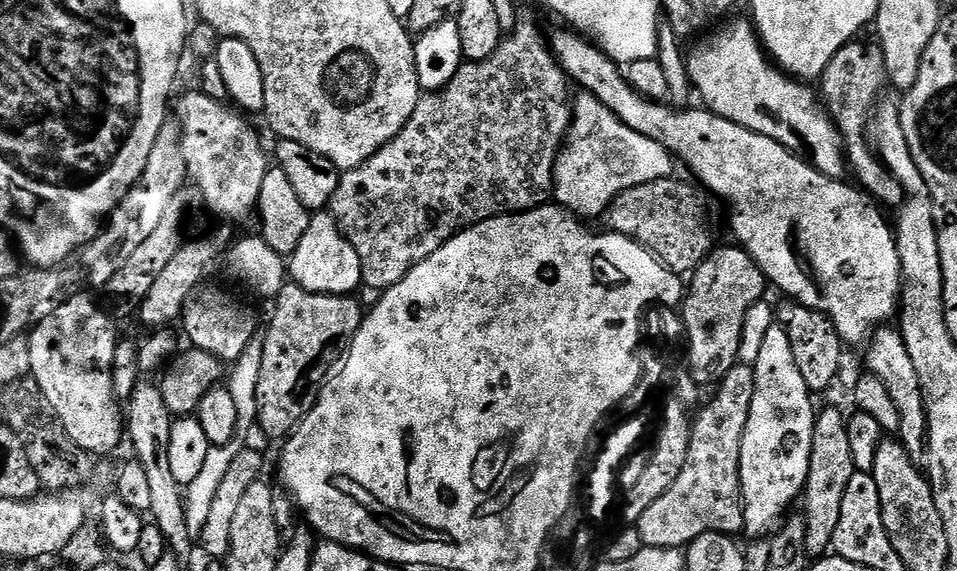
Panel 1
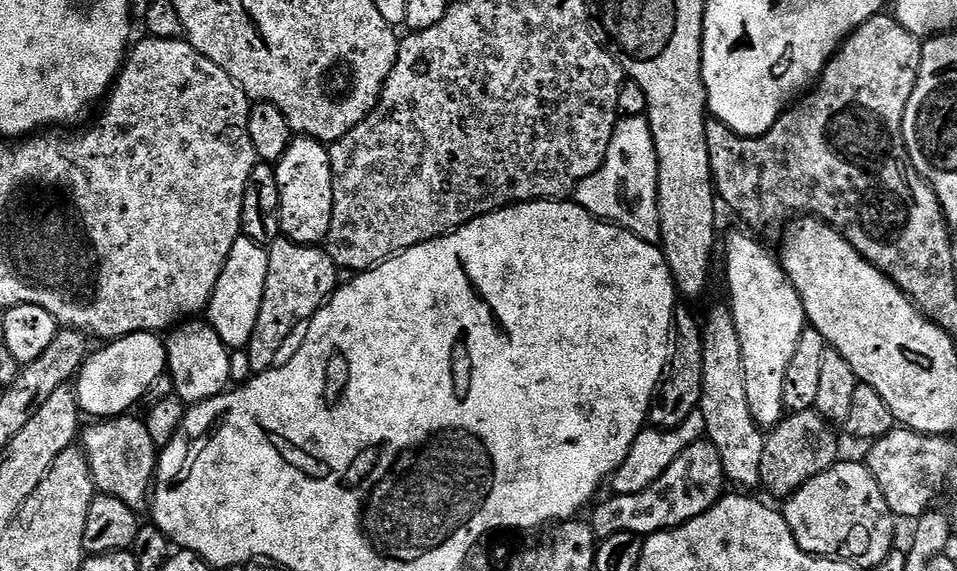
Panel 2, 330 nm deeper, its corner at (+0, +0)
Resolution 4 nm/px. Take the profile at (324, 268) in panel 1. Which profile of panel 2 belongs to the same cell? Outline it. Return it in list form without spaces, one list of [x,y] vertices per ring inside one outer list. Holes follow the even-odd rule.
[[[296,136],[275,165],[280,191],[280,231],[295,244],[323,245],[334,210],[334,178],[328,148],[308,136]]]

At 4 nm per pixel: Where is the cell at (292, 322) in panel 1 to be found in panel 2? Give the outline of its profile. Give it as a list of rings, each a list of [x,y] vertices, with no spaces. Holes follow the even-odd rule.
[[[278,239],[267,249],[268,269],[258,322],[246,349],[253,373],[281,368],[298,354],[298,346],[306,342],[310,322],[338,287],[338,269],[332,255],[314,244],[295,244],[292,240]]]

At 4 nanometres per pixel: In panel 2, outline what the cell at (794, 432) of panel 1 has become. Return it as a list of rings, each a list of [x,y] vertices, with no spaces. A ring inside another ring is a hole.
[[[747,231],[736,232],[728,240],[728,296],[734,314],[734,326],[738,326],[738,342],[742,342],[742,366],[746,370],[746,398],[750,401],[750,414],[761,429],[771,430],[784,419],[782,385],[786,383],[786,366],[798,350],[798,338],[804,333],[806,317],[802,298],[785,274],[779,259],[772,256]]]

